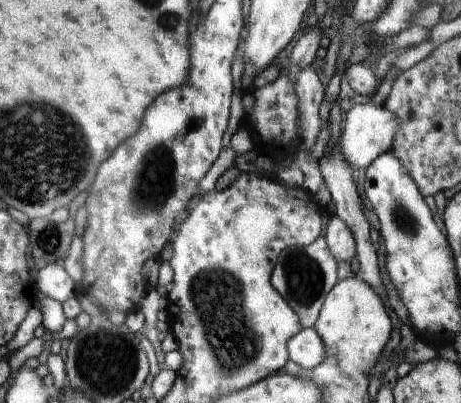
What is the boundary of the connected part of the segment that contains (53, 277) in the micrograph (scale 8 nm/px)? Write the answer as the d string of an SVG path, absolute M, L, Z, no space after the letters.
M51 263L38 269L33 282L37 291L43 292L45 296L54 298L60 303L78 295L76 282L57 263Z

